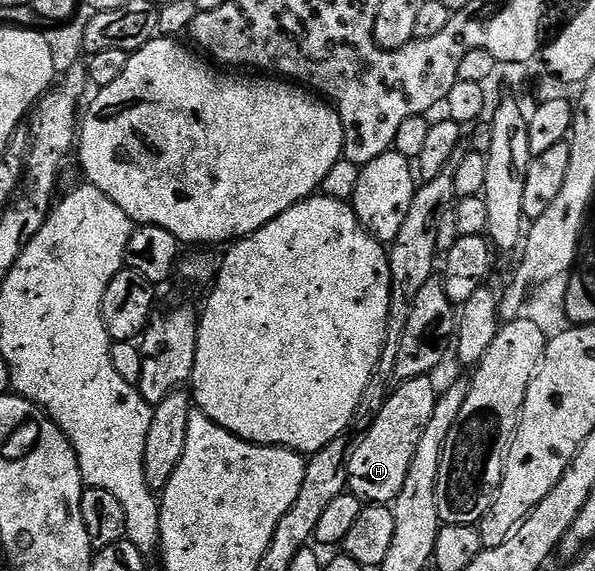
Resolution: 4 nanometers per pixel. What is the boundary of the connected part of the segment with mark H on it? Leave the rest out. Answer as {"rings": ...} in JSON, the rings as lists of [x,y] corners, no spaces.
{"rings":[[[421,376],[411,380],[401,381],[398,389],[387,395],[384,406],[374,414],[372,426],[366,435],[354,445],[354,453],[346,467],[346,483],[349,491],[367,505],[389,505],[400,494],[400,486],[404,486],[404,478],[408,478],[408,466],[412,466],[412,457],[416,455],[416,446],[420,446],[420,438],[432,422],[432,410],[436,410],[436,402],[440,395],[439,389],[434,389],[433,379],[430,376]]]}

